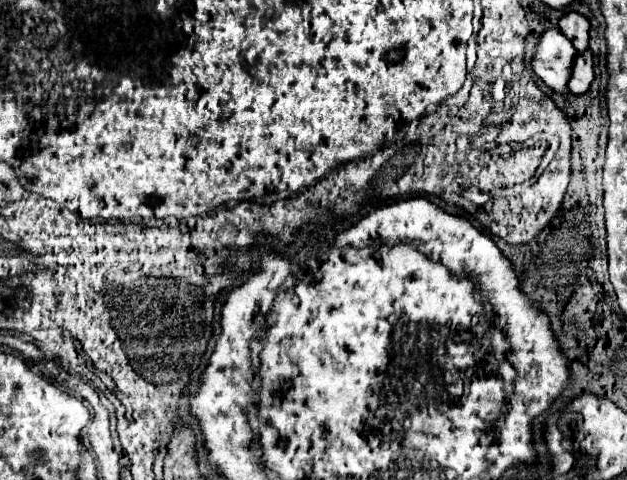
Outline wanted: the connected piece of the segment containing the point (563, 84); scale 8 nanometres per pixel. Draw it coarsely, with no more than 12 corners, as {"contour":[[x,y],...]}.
{"contour":[[559,29],[541,35],[533,71],[569,95],[577,51]]}

